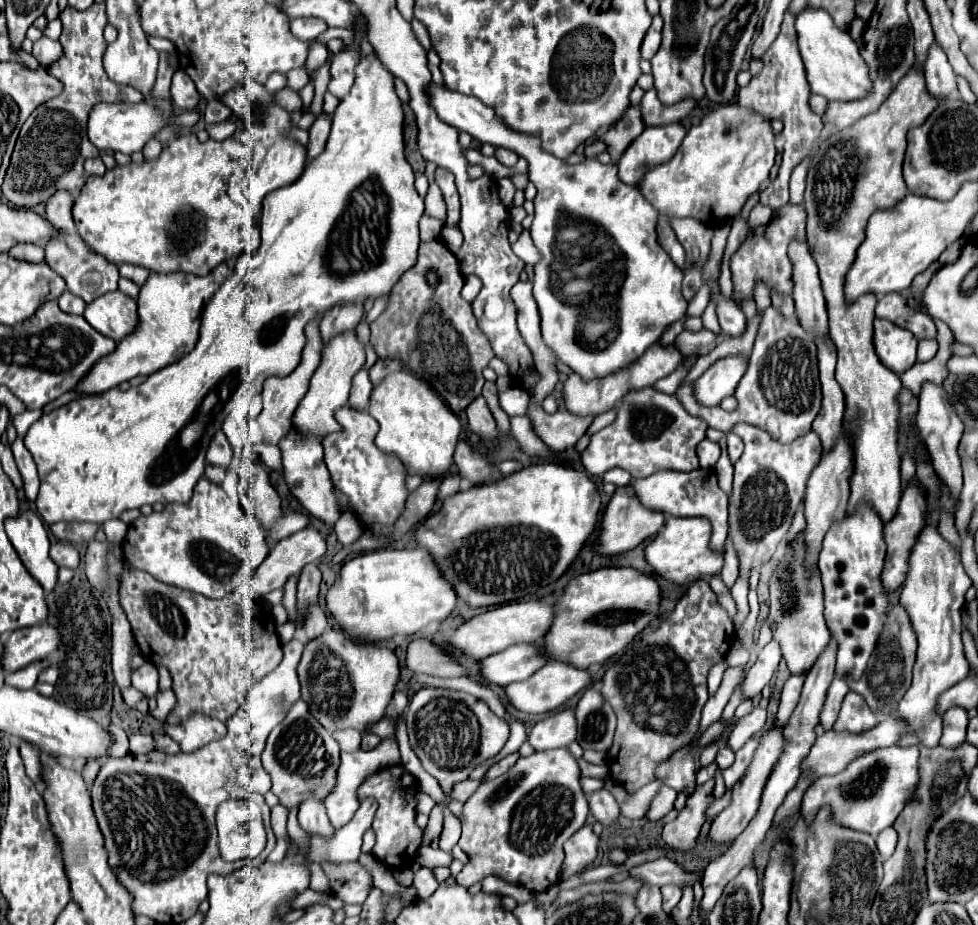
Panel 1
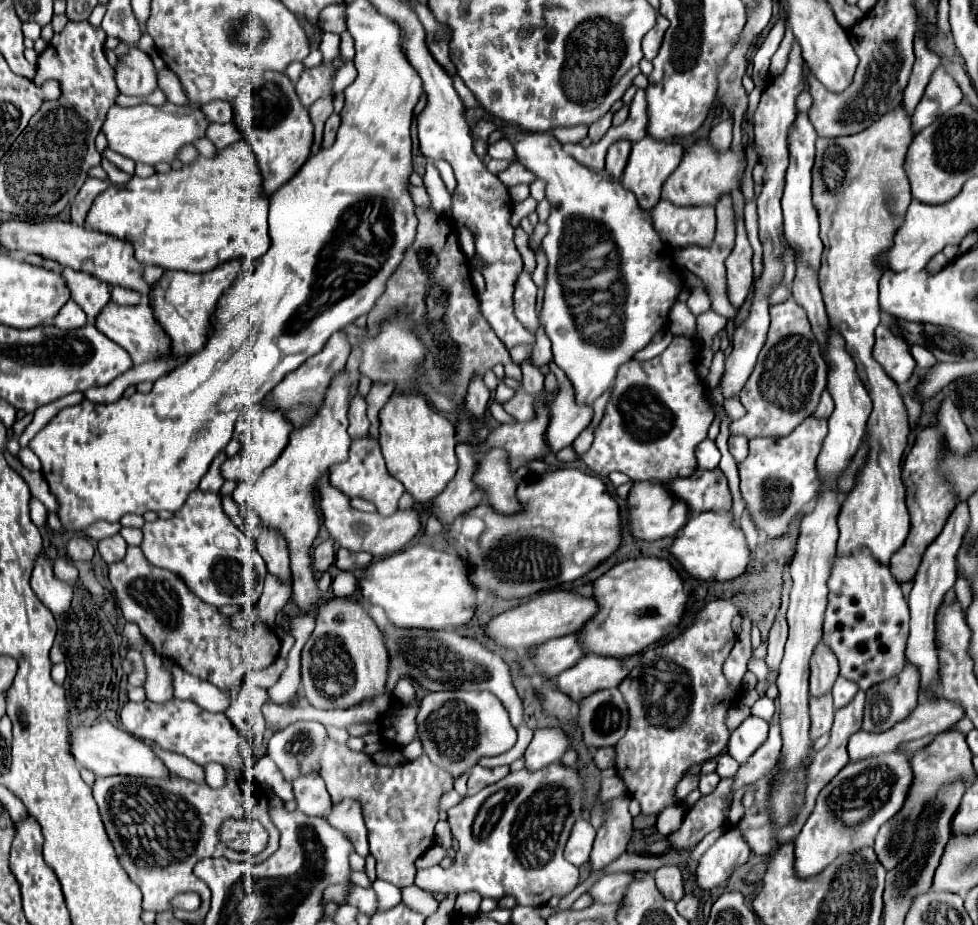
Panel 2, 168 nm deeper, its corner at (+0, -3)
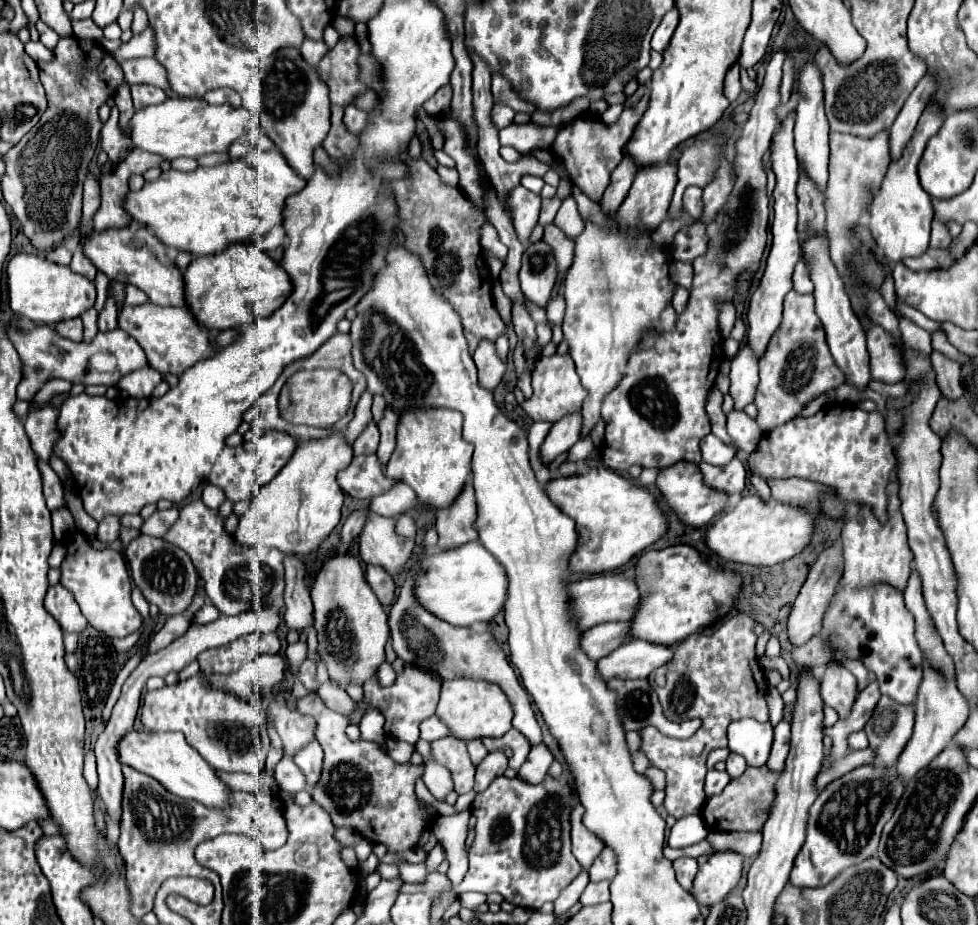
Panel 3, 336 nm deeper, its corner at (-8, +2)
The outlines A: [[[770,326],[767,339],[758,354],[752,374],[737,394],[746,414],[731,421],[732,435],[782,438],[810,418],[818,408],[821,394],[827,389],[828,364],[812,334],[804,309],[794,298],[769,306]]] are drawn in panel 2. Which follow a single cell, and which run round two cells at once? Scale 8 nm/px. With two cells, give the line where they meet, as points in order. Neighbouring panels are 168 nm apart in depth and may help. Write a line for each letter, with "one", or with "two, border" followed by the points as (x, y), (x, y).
A: one

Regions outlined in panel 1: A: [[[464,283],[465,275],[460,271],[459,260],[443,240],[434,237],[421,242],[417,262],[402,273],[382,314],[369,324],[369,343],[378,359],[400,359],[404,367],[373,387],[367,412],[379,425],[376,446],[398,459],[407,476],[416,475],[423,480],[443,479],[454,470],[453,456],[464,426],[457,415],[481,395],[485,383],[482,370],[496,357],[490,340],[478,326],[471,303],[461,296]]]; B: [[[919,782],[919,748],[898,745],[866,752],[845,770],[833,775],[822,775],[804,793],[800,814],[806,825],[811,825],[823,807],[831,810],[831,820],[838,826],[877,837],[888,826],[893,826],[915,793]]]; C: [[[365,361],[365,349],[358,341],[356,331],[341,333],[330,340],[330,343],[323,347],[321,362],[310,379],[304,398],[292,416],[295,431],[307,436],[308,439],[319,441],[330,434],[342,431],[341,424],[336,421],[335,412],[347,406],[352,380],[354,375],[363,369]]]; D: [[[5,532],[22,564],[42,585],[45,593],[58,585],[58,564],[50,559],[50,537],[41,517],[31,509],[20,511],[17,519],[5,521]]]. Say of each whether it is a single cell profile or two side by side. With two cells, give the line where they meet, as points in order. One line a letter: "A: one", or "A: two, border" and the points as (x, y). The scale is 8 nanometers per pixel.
A: two, border (404, 368), (423, 379), (456, 415)
B: one
C: one
D: one

